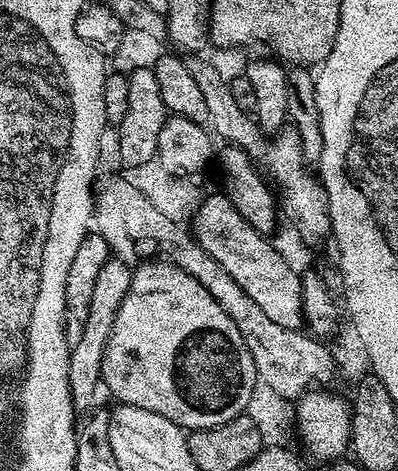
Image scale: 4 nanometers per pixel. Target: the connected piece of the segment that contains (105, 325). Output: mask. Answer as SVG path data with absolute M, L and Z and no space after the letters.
M111 256L100 268L100 276L96 276L96 285L92 287L92 304L88 304L88 316L82 323L78 339L73 339L68 364L68 388L75 411L89 411L95 405L94 393L100 390L102 381L102 361L108 344L108 336L112 336L112 324L116 320L116 312L124 300L130 287L132 270L125 262Z

